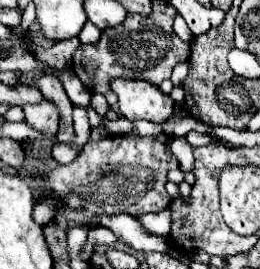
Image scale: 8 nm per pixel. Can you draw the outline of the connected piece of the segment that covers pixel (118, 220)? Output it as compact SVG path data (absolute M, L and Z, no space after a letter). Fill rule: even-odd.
M118 213L118 215L100 215L96 217L98 225L108 227L118 241L124 241L126 245L130 245L132 249L138 251L168 251L168 239L166 237L158 237L148 233L142 223L138 221L138 217L132 217L128 213Z

